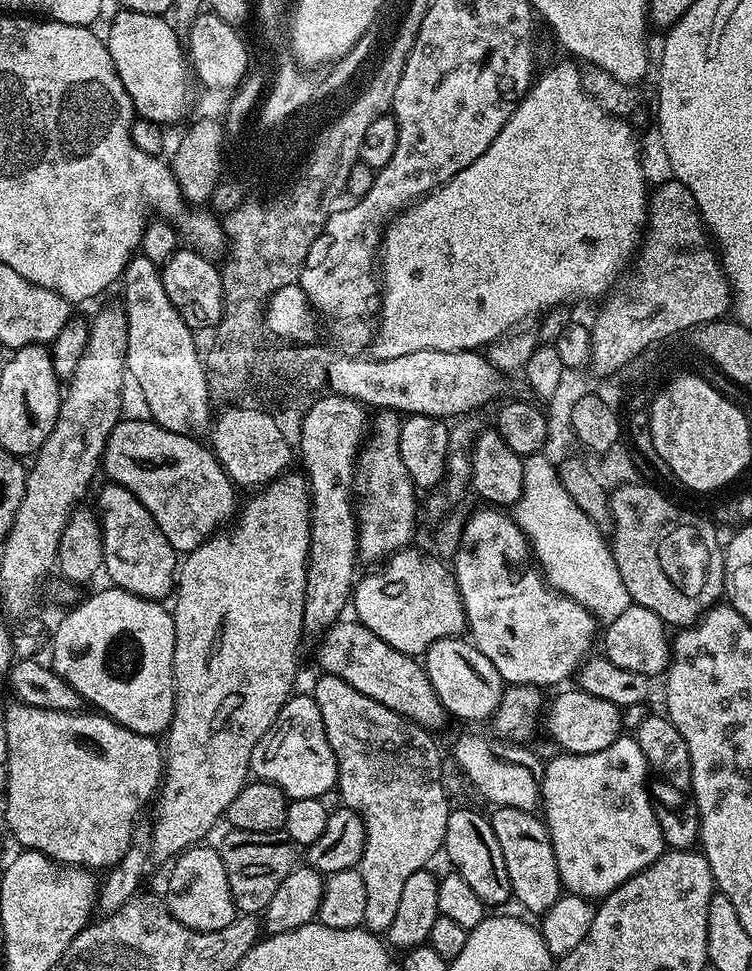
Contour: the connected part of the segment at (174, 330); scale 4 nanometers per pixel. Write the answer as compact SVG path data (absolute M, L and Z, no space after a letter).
M141 252L124 267L120 282L124 284L122 307L128 316L126 370L134 378L155 423L174 433L202 436L214 411L202 354L194 330L167 297L160 269Z

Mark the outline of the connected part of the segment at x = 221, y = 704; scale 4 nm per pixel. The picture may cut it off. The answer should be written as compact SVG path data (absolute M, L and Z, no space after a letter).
M288 470L280 475L276 479L270 481L268 484L261 487L259 490L253 491L252 497L248 501L243 501L242 507L239 509L238 515L235 517L234 523L227 529L228 536L222 536L223 534L211 535L208 540L204 540L200 545L191 552L187 553L179 561L178 564L178 575L174 585L174 601L176 605L171 605L170 611L174 618L174 630L176 631L176 637L174 638L174 682L176 683L176 701L174 702L174 714L172 715L172 725L169 726L166 733L166 763L164 765L164 775L162 777L162 787L158 792L158 799L155 801L156 804L156 821L152 824L152 840L150 839L150 852L153 857L156 856L160 860L171 861L173 858L180 855L181 852L186 848L199 845L200 840L212 827L215 826L219 820L227 813L230 802L234 802L234 798L238 798L238 794L244 788L245 784L249 783L250 780L250 758L252 757L252 751L254 746L262 738L262 734L266 734L266 730L270 730L270 726L278 718L278 714L282 710L282 706L288 700L289 696L293 695L294 689L292 688L296 684L296 655L300 652L300 636L305 635L304 630L304 603L306 602L306 582L308 581L308 551L310 550L310 522L312 521L312 502L310 499L310 493L308 491L307 479L299 471L293 472Z

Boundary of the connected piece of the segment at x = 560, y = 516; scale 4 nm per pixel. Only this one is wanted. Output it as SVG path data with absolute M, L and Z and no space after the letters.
M523 457L524 477L514 505L514 519L527 536L535 563L550 587L581 604L597 621L609 622L633 604L626 582L618 574L605 533L570 498L559 481L557 465L546 457Z

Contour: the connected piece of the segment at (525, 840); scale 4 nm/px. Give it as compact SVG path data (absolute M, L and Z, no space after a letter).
M497 807L491 811L494 838L498 838L498 846L502 846L502 858L506 858L506 874L510 874L515 903L520 903L526 911L535 914L550 911L562 895L562 885L558 862L554 862L554 846L550 842L548 827L535 811Z

